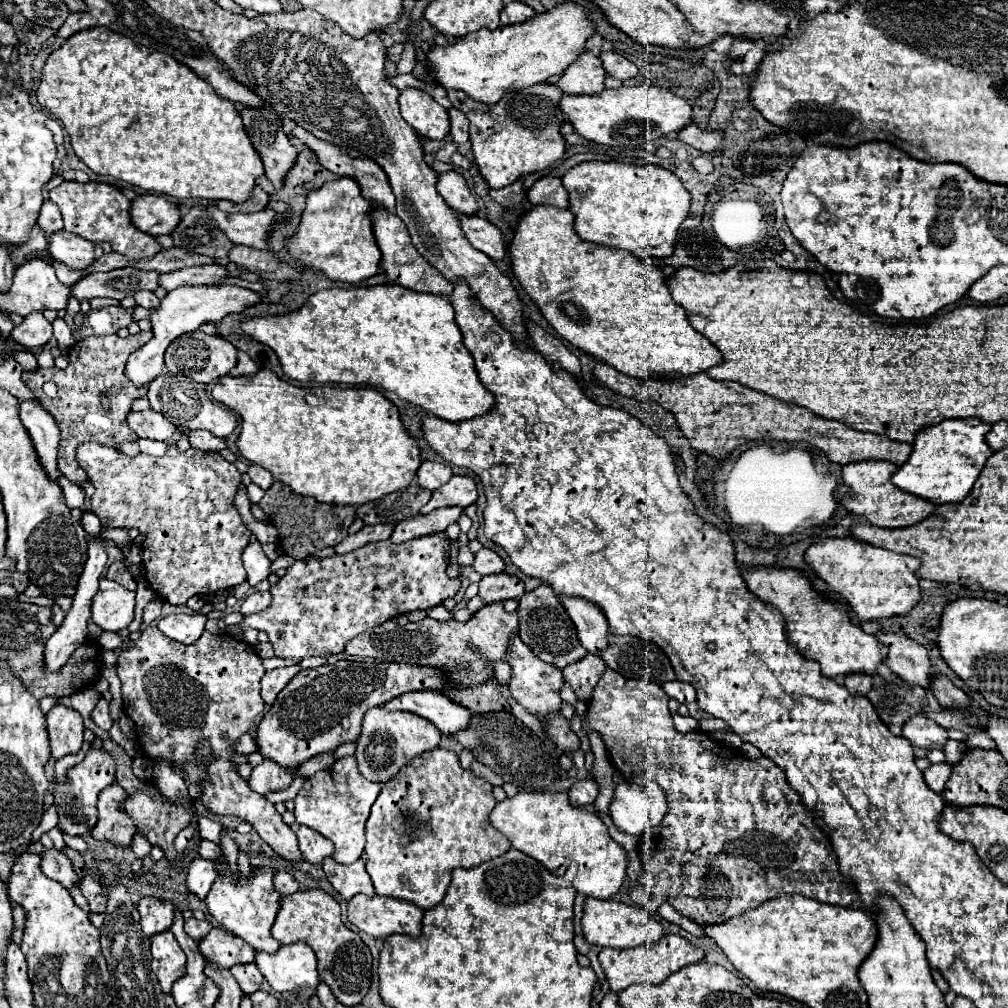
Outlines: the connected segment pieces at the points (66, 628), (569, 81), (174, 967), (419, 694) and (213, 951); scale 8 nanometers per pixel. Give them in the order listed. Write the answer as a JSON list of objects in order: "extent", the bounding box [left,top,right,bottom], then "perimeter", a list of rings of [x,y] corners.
[{"extent":[44,525,110,673],"perimeter":[[[102,525],[100,533],[98,533],[96,537],[90,537],[88,561],[86,561],[84,571],[82,571],[82,575],[80,575],[80,583],[78,583],[78,587],[76,587],[76,595],[72,597],[72,609],[70,609],[70,613],[66,613],[66,619],[64,619],[64,623],[60,625],[60,629],[56,629],[56,633],[46,641],[46,665],[44,665],[44,673],[56,673],[56,671],[60,671],[60,669],[68,663],[68,659],[72,657],[72,653],[74,653],[78,647],[82,647],[84,641],[86,641],[86,637],[88,637],[86,625],[88,625],[88,619],[90,619],[90,603],[92,603],[92,597],[94,597],[96,591],[98,591],[98,579],[100,579],[102,569],[104,569],[104,565],[106,565],[106,561],[108,561],[108,553],[106,553],[106,549],[104,549],[104,545],[108,543],[108,539],[102,537],[102,533],[108,531],[108,529],[110,529],[110,527]]]},{"extent":[558,53,606,95],"perimeter":[[[582,53],[560,77],[558,87],[566,95],[598,95],[604,91],[606,71],[592,53]]]},{"extent":[152,931,186,993],"perimeter":[[[162,931],[152,935],[152,971],[156,973],[164,993],[170,993],[172,983],[186,971],[186,955],[180,949],[174,933]]]},{"extent":[384,691,470,735],"perimeter":[[[412,691],[398,695],[384,705],[388,711],[412,711],[424,719],[430,719],[440,733],[452,735],[468,725],[470,711],[448,699],[442,691]]]},{"extent":[198,927,254,969],"perimeter":[[[214,927],[204,939],[198,943],[200,953],[210,963],[216,963],[222,969],[230,969],[240,963],[254,963],[254,949],[244,943],[244,939],[224,931],[222,927]]]}]

